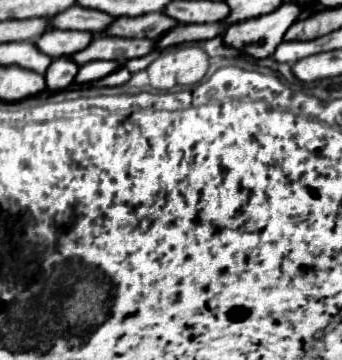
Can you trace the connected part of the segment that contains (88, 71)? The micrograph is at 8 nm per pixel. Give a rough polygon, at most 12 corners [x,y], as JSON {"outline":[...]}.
{"outline":[[94,60],[80,66],[76,82],[96,82],[120,64]]}

